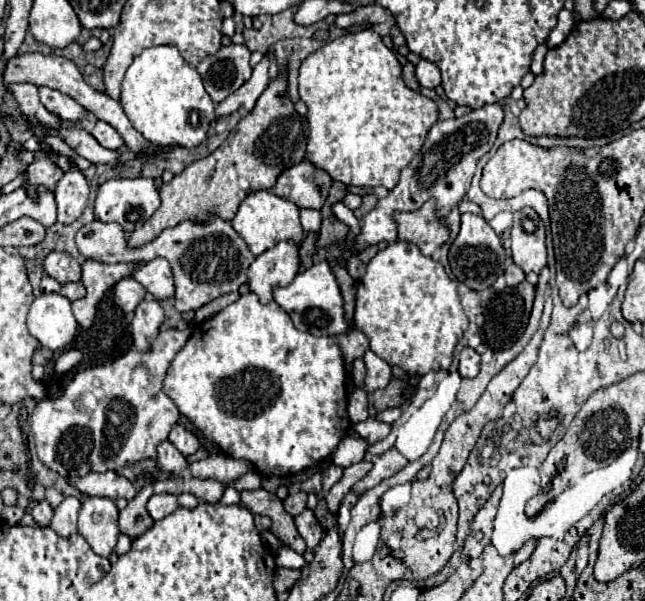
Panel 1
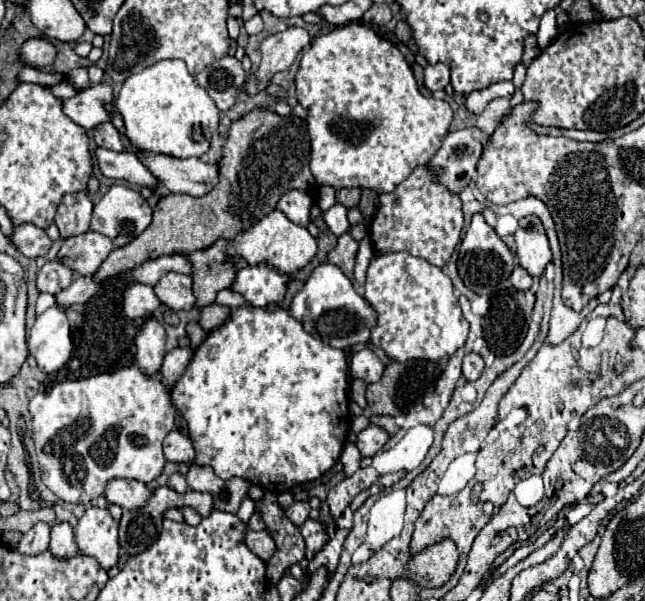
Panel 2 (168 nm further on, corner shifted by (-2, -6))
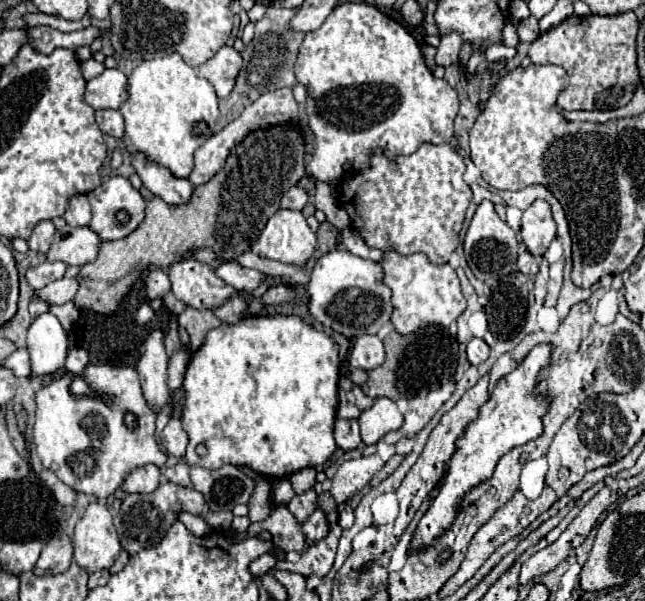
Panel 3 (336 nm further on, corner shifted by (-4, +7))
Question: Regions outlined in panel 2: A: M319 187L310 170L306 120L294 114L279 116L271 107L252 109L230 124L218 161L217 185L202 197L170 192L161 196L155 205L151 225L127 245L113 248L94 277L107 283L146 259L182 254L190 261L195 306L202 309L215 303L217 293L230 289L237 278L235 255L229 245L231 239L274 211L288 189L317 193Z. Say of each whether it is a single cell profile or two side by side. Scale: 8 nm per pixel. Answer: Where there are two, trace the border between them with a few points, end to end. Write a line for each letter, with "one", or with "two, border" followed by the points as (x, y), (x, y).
A: two, border (229, 241), (226, 238), (220, 237), (204, 248), (198, 248), (182, 254)

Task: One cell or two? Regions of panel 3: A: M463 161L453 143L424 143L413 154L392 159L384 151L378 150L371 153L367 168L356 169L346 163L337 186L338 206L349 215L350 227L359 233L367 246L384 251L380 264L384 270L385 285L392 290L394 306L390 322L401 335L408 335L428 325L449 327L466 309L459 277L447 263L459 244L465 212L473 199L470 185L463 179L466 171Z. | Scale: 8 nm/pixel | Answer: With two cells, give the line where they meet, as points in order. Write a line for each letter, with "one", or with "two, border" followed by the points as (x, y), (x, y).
A: two, border (384, 251), (392, 249), (402, 255), (419, 252), (423, 253), (435, 264), (446, 263)

